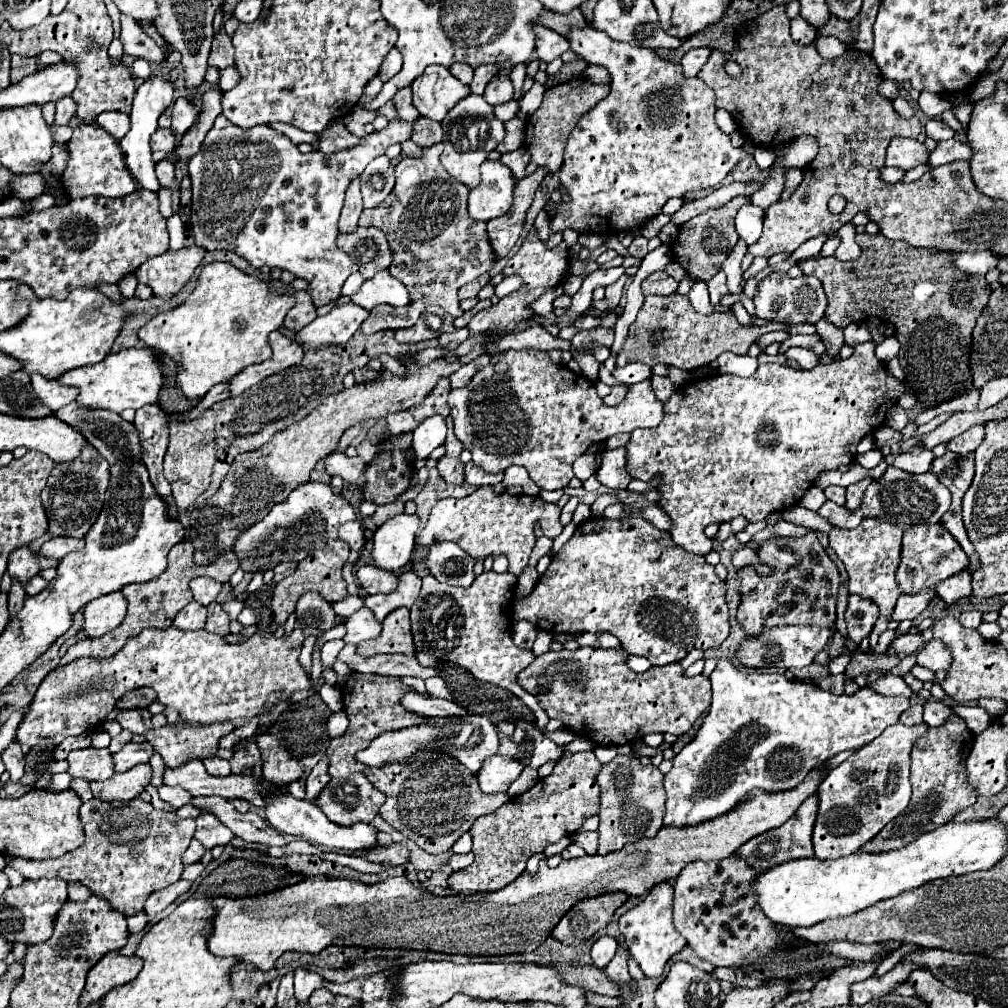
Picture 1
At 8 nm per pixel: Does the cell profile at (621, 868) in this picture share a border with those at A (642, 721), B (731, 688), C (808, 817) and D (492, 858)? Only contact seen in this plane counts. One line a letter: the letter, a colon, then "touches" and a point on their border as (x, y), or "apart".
A: apart
B: touches (745, 800)
C: touches (779, 825)
D: touches (501, 887)

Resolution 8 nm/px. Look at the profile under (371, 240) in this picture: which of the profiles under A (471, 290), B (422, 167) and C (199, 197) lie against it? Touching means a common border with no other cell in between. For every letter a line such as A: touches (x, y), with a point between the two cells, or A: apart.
A: apart
B: touches (385, 238)
C: touches (347, 253)

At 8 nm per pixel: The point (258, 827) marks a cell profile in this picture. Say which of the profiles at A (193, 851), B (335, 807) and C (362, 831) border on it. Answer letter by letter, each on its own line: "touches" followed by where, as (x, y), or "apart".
A: apart
B: apart
C: touches (271, 825)

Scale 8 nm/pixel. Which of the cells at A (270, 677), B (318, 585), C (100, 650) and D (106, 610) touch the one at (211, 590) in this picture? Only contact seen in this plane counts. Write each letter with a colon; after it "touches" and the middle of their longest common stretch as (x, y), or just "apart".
A: apart
B: apart
C: touches (200, 576)
D: apart

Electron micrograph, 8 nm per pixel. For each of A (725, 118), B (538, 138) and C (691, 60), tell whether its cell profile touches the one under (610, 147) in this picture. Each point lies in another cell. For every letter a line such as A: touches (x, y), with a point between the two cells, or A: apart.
A: touches (717, 125)
B: touches (577, 123)
C: touches (683, 73)

